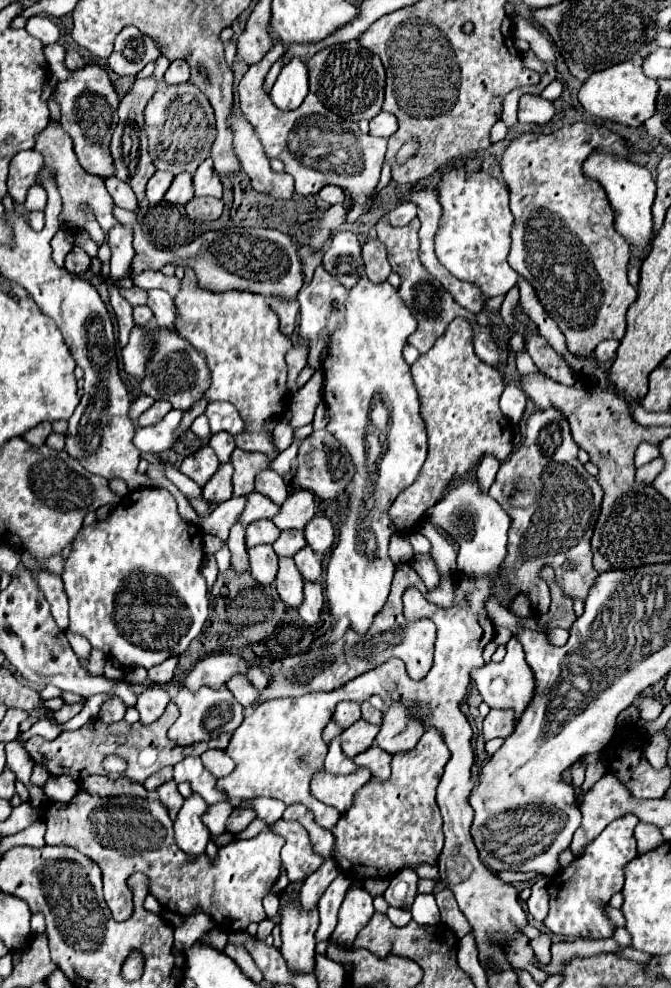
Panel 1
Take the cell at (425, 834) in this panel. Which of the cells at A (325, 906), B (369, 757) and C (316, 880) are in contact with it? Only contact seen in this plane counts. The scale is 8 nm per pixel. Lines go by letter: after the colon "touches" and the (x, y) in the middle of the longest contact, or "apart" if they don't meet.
A: touches (347, 877)
B: touches (389, 772)
C: touches (336, 864)

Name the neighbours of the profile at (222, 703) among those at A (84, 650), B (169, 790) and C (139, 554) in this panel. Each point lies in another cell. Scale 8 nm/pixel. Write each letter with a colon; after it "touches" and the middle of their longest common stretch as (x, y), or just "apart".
A: apart
B: apart
C: apart

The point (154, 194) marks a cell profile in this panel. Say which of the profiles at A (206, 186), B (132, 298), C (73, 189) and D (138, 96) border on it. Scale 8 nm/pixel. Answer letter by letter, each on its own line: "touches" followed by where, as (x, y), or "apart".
A: apart
B: apart
C: apart
D: touches (146, 185)

